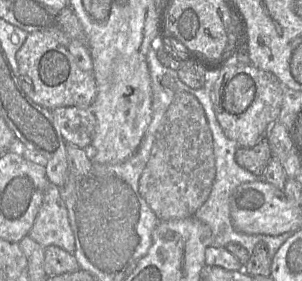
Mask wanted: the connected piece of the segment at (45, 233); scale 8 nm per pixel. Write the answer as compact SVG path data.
M49 182L42 205L28 235L43 248L56 246L74 254L75 237L58 186Z

